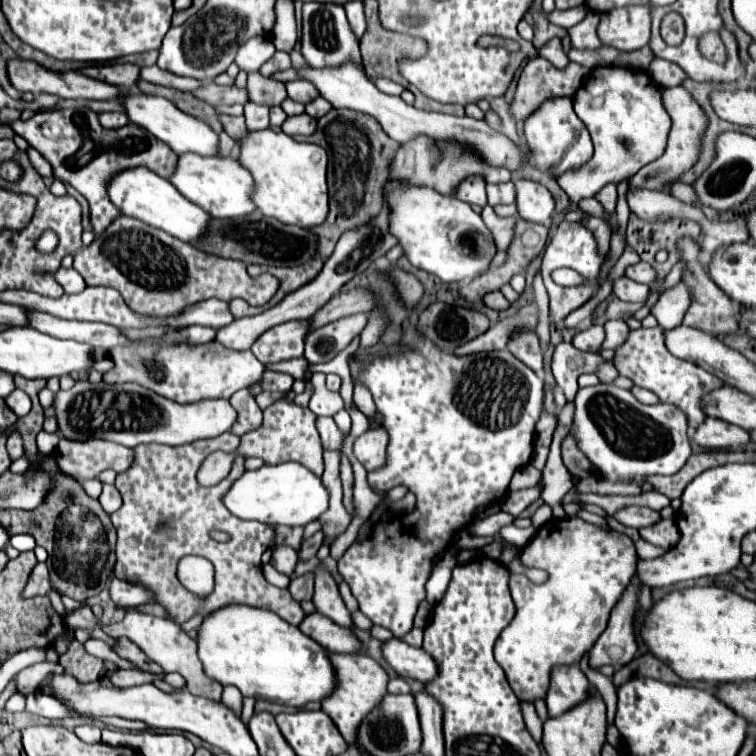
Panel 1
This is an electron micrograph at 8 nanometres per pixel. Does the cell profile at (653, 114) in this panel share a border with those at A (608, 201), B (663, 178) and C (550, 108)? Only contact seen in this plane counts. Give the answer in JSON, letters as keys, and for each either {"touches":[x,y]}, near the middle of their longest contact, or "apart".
{"A":{"touches":[604,186]},"B":{"touches":[667,136]},"C":{"touches":[588,134]}}

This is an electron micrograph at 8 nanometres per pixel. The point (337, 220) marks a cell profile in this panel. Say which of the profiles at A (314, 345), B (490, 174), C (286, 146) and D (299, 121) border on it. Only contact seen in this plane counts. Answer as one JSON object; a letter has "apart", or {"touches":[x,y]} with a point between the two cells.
{"A":"apart","B":{"touches":[392,159]},"C":{"touches":[326,184]},"D":{"touches":[311,134]}}

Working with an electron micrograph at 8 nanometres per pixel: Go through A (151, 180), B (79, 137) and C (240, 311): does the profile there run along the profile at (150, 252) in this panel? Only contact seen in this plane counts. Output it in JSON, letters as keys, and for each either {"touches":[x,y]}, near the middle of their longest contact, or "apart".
{"A":{"touches":[155,227]},"B":{"touches":[107,226]},"C":{"touches":[246,302]}}

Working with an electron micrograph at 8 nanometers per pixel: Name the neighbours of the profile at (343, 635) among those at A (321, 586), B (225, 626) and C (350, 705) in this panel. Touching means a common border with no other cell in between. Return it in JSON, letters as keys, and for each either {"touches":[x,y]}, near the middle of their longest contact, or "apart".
{"A":{"touches":[333,620]},"B":{"touches":[311,638]},"C":{"touches":[342,653]}}

